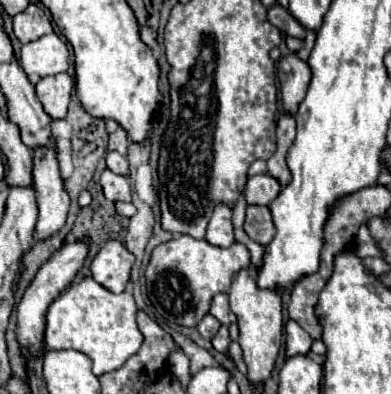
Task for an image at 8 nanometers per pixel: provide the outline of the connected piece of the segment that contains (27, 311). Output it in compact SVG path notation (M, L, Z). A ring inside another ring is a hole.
M75 241L69 245L63 245L59 251L55 251L51 255L51 259L37 271L37 277L33 279L33 283L27 287L19 309L17 309L17 339L19 343L27 349L25 357L31 359L35 355L41 355L43 349L43 331L45 331L45 311L49 307L49 303L61 295L61 291L73 281L73 277L77 275L77 271L83 267L83 261L87 257L87 241Z

